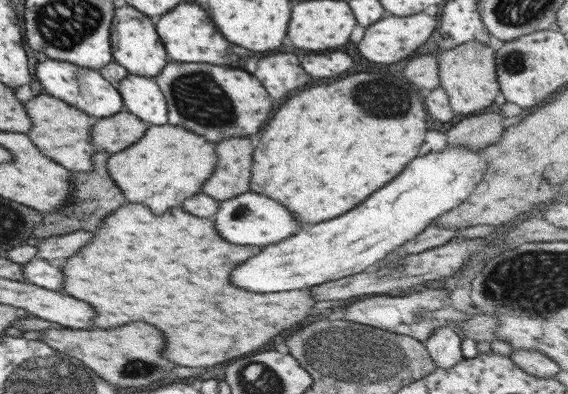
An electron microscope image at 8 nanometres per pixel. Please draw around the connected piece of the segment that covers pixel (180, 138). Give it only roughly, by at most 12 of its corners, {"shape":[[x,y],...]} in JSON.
{"shape":[[148,125],[106,158],[126,203],[180,207],[216,166],[214,146]]}

